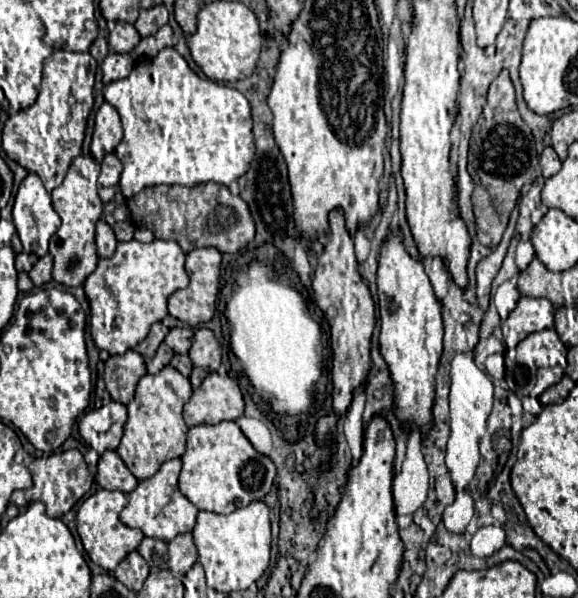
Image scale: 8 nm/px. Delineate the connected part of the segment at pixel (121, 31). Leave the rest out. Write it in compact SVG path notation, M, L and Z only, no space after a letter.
M118 21L116 27L112 29L110 37L108 37L108 45L110 45L110 51L116 51L116 53L130 53L134 45L138 45L140 41L140 33L134 29L134 25L130 23L124 23L124 21Z

